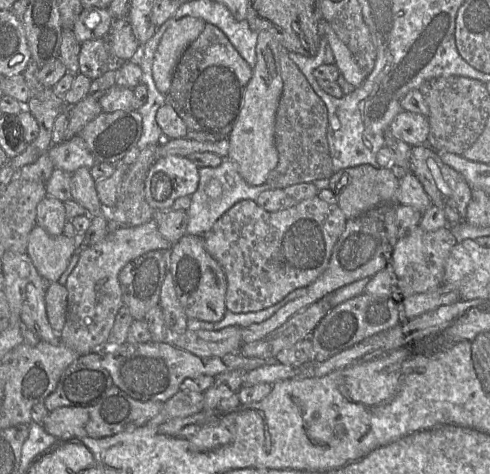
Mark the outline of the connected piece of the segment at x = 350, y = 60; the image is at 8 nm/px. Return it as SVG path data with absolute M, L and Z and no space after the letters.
M328 22L324 25L324 31L328 45L334 55L334 64L338 67L340 74L354 87L360 87L367 75L358 66L348 47L339 39Z

